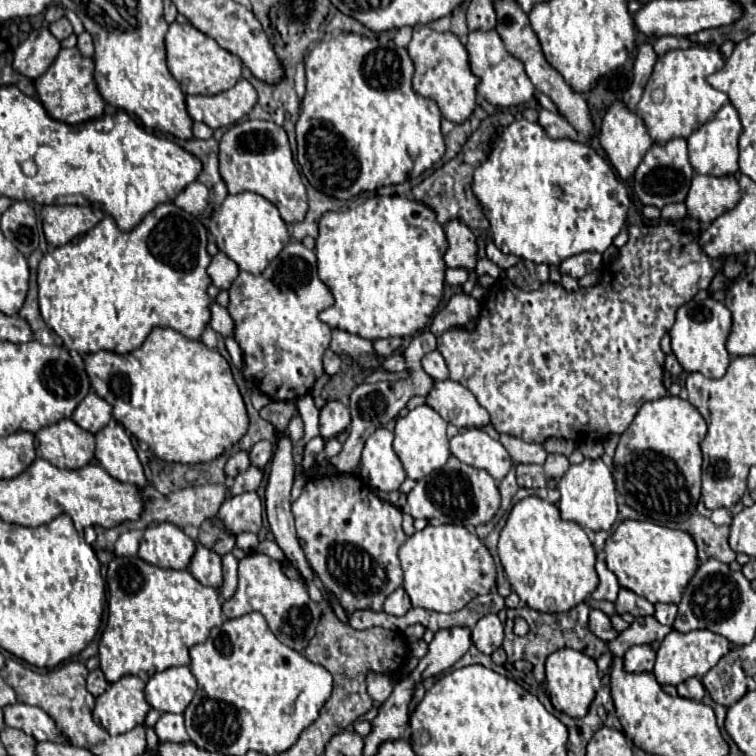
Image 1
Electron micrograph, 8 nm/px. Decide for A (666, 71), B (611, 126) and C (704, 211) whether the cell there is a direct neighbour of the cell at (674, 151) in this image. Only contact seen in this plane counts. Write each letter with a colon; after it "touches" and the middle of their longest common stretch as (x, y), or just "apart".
A: touches (669, 140)
B: touches (640, 161)
C: touches (688, 188)

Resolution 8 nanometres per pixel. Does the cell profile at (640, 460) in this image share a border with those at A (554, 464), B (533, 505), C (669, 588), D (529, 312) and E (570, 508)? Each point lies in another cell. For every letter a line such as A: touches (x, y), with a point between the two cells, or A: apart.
A: apart
B: apart
C: touches (656, 522)
D: touches (639, 409)
E: touches (613, 481)

